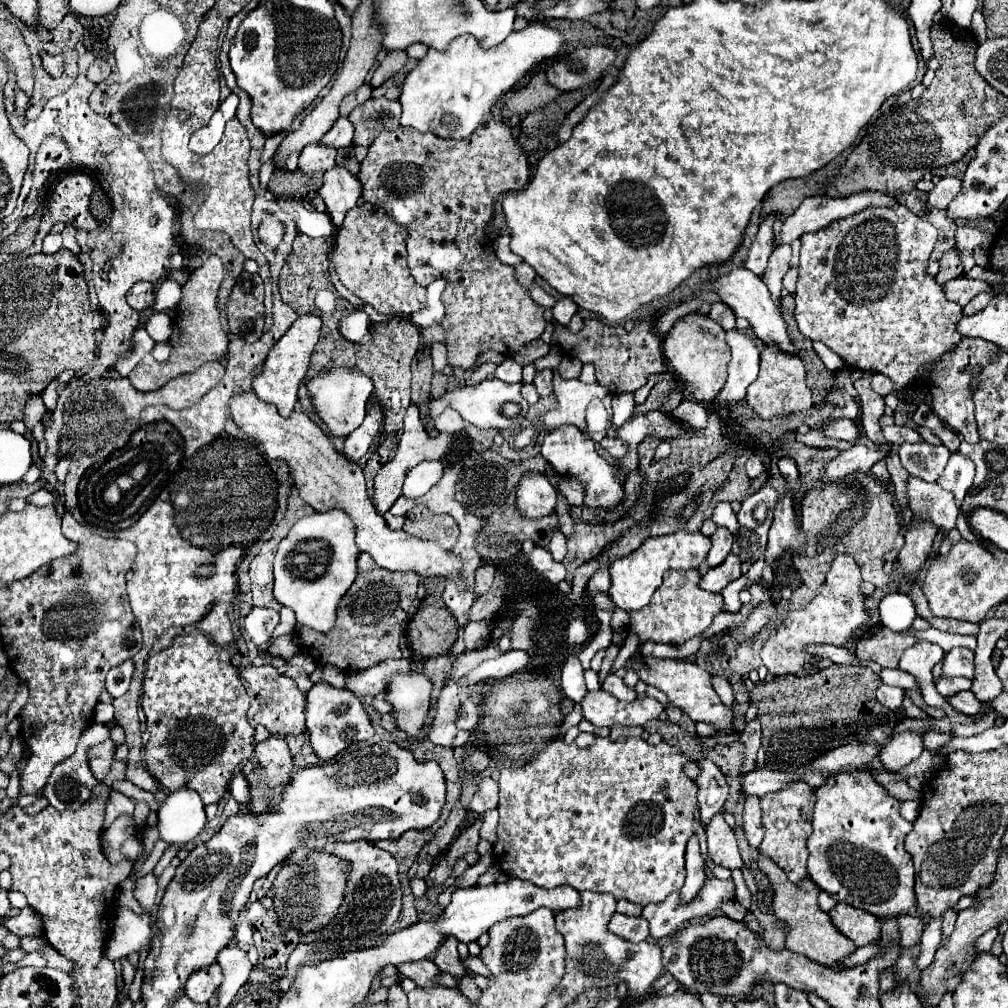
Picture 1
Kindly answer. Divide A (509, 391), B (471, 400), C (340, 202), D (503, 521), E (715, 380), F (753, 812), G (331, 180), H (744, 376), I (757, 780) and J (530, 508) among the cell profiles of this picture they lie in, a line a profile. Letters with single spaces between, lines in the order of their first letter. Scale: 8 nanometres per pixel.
A B
C G
D
E
F
H
I
J

